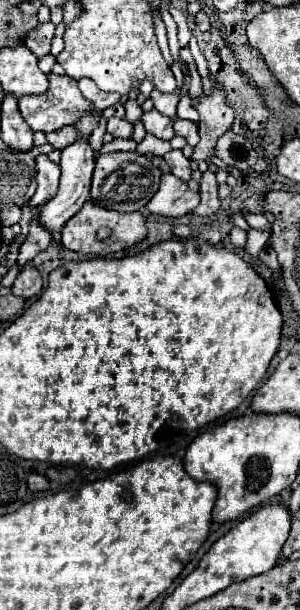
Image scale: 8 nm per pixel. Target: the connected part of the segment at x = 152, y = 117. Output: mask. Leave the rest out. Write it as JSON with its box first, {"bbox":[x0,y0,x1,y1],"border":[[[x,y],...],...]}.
{"bbox":[142,109,174,141],"border":[[[156,109],[144,113],[142,115],[142,123],[144,123],[144,129],[154,137],[160,137],[160,139],[166,139],[166,141],[170,141],[174,137],[174,129],[172,129],[170,117],[160,115]]]}

